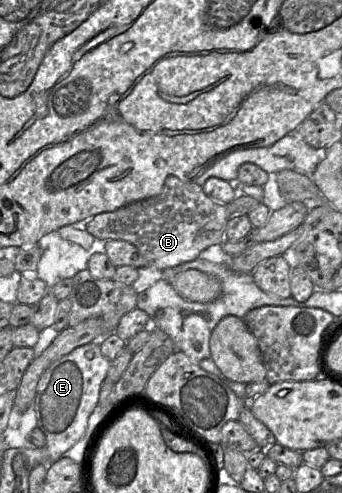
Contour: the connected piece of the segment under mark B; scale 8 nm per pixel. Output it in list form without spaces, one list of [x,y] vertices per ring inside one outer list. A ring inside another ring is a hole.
[[[169,176],[157,196],[98,214],[88,221],[86,231],[103,241],[127,241],[140,251],[144,267],[165,270],[195,260],[208,247],[222,244],[230,217],[226,204],[213,200],[201,186]]]

